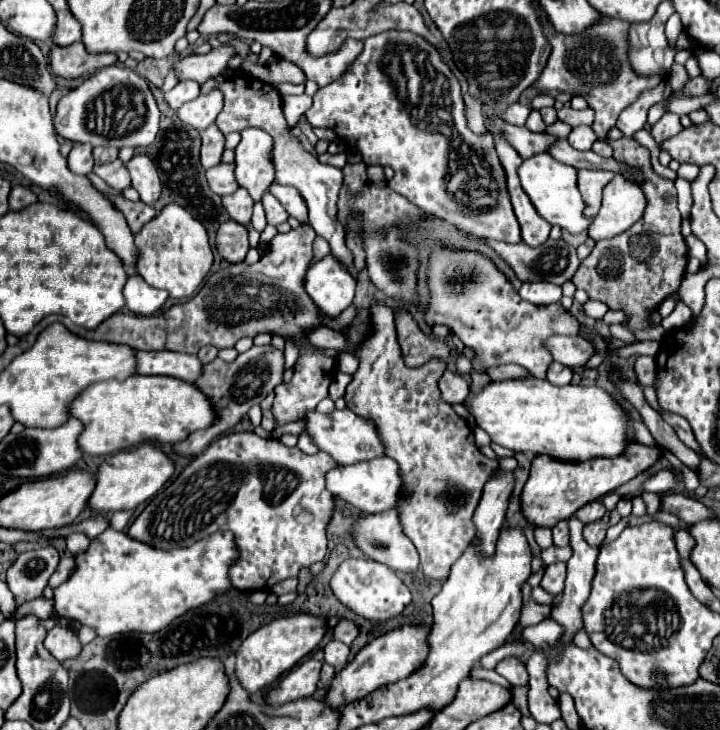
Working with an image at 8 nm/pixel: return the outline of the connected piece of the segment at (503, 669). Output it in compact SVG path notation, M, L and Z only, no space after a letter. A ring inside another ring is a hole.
M506 658L498 662L496 672L504 676L512 686L526 686L528 684L528 672L526 666L518 658Z

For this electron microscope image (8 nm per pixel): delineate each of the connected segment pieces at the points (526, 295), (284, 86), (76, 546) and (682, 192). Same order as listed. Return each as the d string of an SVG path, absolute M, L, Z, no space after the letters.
M524 282L520 288L520 296L536 306L548 306L560 302L562 288L550 282Z
M281 83L278 85L274 85L274 88L278 90L281 96L303 94L305 90L305 86L303 84L294 85L291 83Z
M72 534L72 536L66 538L66 546L68 546L68 550L70 550L74 556L76 556L78 552L84 552L84 550L88 548L88 544L90 544L90 540L86 540L84 534Z
M678 177L675 181L677 191L678 209L683 219L689 218L692 206L690 182Z

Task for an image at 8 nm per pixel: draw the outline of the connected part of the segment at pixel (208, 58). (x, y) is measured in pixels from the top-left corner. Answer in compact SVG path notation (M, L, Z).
M220 46L216 50L210 50L204 56L196 56L190 54L178 62L172 64L172 70L176 72L178 80L196 80L196 82L206 82L218 74L222 74L222 70L226 70L228 60L234 56L234 48L230 46Z

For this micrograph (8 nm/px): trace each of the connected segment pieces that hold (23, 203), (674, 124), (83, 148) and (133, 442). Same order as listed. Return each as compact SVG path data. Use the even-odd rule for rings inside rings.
M14 186L12 192L10 192L10 198L8 198L10 210L22 210L22 208L34 204L36 200L38 200L36 194L26 186Z
M666 112L652 128L650 134L654 136L654 140L658 144L662 144L662 140L668 140L670 136L676 136L678 132L682 132L682 124L680 124L680 116Z
M76 144L70 150L70 154L68 154L68 168L70 168L70 172L86 176L88 172L92 172L92 166L94 166L92 146L90 144Z
M138 374L128 376L122 382L106 380L90 384L90 388L86 388L86 392L82 392L82 396L78 396L74 404L70 404L70 416L82 422L84 432L82 436L78 436L78 446L82 448L84 454L92 456L108 456L124 448L134 448L146 440L154 440L158 444L176 444L184 440L190 432L208 428L216 418L208 396L202 394L194 384L170 376L138 376Z

